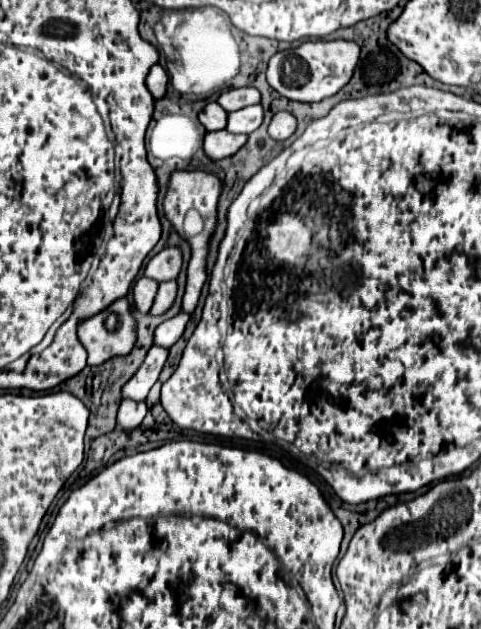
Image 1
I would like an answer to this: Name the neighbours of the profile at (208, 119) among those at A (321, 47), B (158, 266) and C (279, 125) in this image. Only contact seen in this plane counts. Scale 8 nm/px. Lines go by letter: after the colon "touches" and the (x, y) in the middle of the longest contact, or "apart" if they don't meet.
A: apart
B: apart
C: apart

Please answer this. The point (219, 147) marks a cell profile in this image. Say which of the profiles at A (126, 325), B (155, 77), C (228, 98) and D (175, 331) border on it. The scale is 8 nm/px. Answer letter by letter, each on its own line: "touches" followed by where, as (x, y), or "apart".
A: apart
B: apart
C: apart
D: apart

